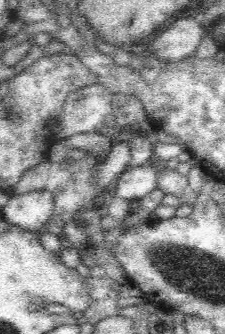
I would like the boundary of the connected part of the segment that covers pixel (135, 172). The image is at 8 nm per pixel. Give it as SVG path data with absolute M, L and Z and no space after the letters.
M153 161L142 166L126 167L117 177L115 196L128 202L141 200L156 188L156 184L157 170Z

